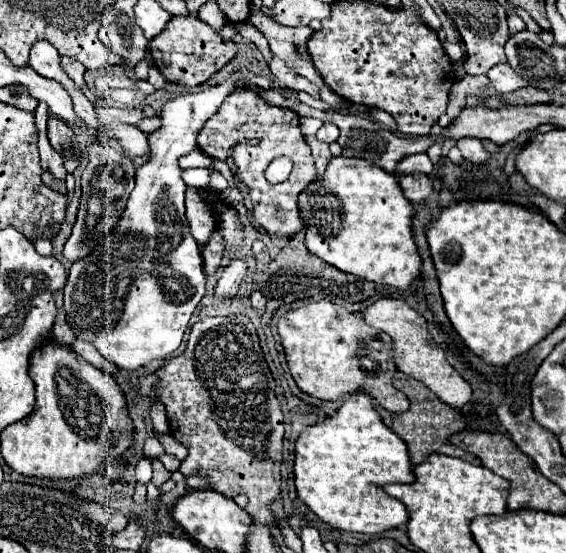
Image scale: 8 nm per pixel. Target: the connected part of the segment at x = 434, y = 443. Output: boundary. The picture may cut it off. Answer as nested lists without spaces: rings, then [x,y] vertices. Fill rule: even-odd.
[[[397,371],[393,375],[393,385],[395,389],[399,389],[401,393],[407,395],[407,399],[411,401],[411,407],[405,411],[405,413],[399,413],[399,415],[393,415],[393,425],[391,429],[407,443],[407,449],[409,449],[409,457],[411,457],[411,463],[417,465],[417,463],[423,463],[431,453],[441,453],[441,455],[451,455],[451,457],[459,457],[459,459],[465,459],[473,465],[481,465],[481,461],[477,461],[477,457],[473,457],[471,453],[465,453],[461,449],[455,449],[451,443],[449,443],[449,435],[453,433],[459,433],[465,429],[465,423],[463,423],[463,417],[459,411],[451,409],[449,405],[445,405],[443,401],[439,401],[439,397],[435,397],[425,385],[421,385],[419,381],[415,381],[413,377],[407,377],[405,373]]]

